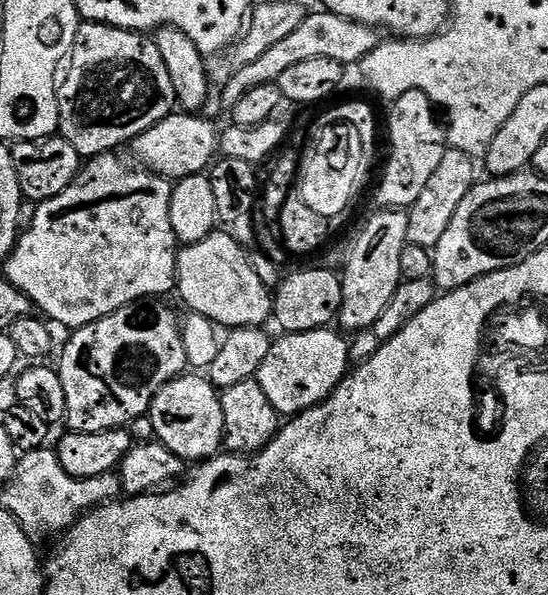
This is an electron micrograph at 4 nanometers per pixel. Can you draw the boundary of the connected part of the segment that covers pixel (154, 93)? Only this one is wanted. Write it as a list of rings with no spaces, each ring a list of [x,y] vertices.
[[[99,22],[79,25],[68,69],[58,88],[58,129],[83,159],[117,151],[125,142],[133,143],[145,130],[175,113],[177,100],[168,64],[164,64],[153,37]]]

